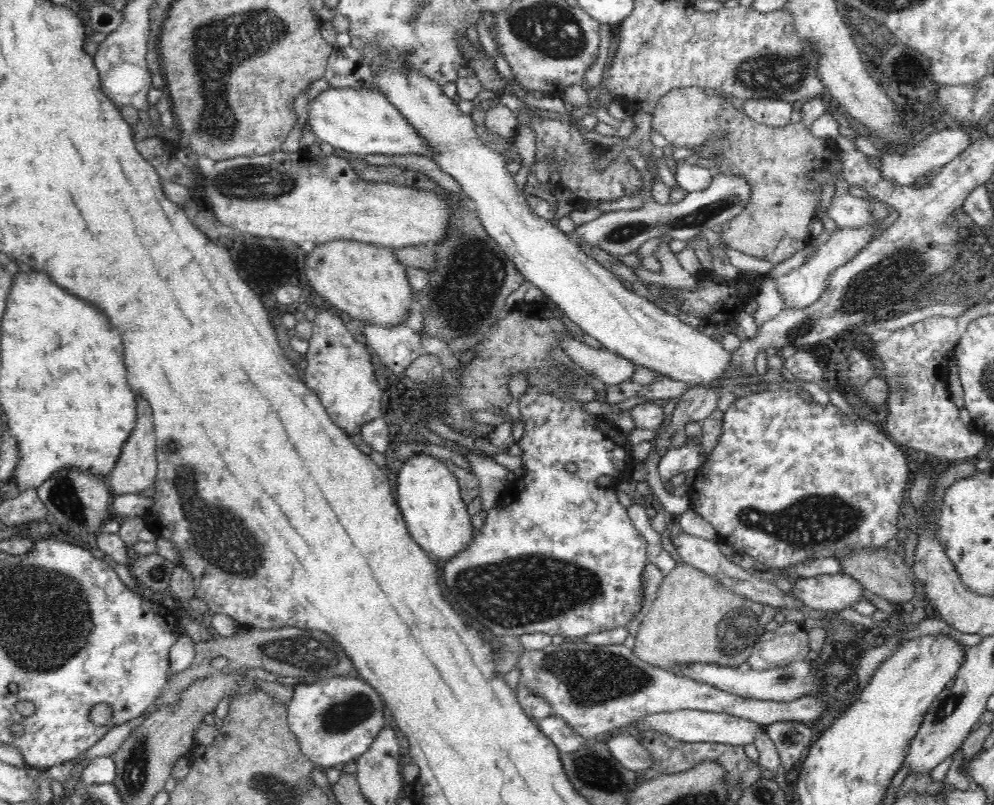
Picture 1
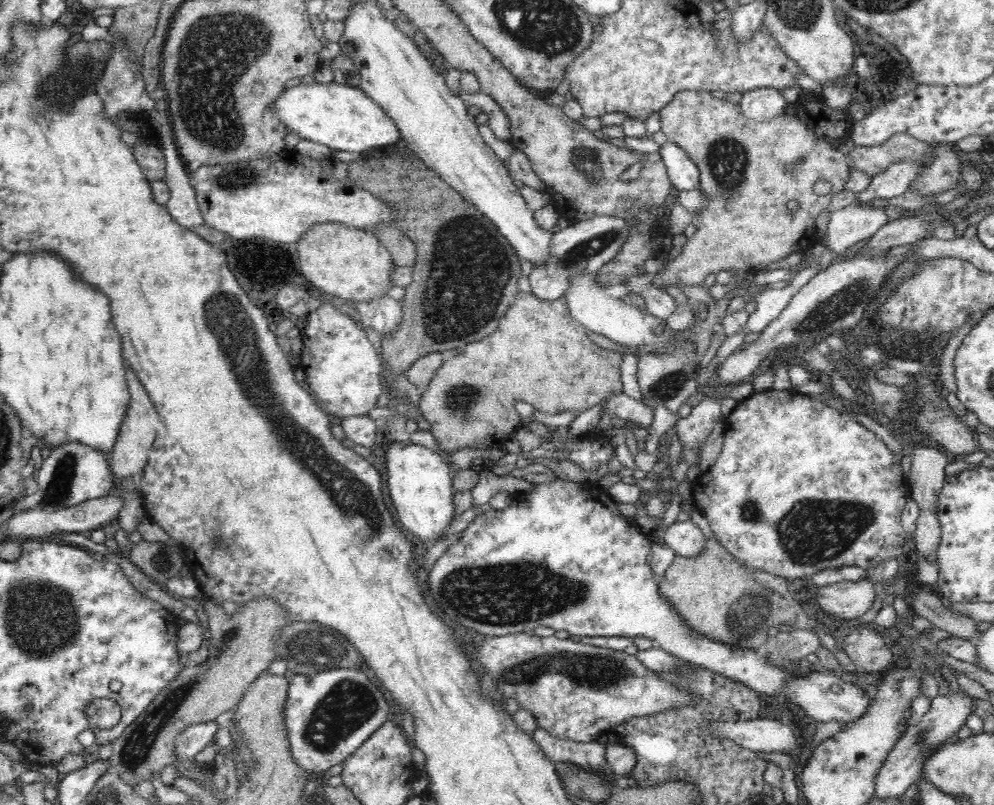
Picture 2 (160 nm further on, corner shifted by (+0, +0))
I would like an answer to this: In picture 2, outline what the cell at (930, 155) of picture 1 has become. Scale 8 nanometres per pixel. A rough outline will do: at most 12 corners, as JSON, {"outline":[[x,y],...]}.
{"outline":[[916,161],[879,172],[857,204],[877,205],[903,195],[918,174]]}

